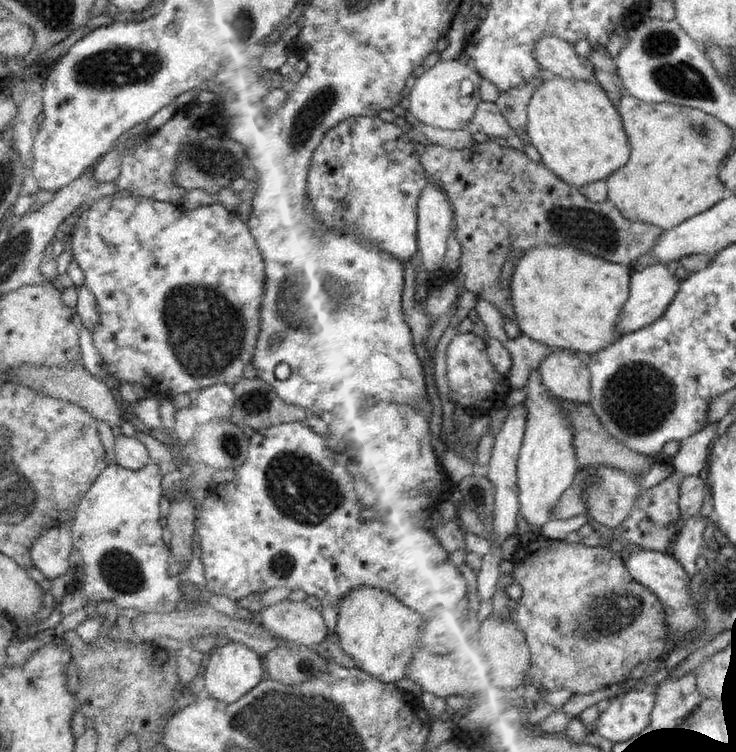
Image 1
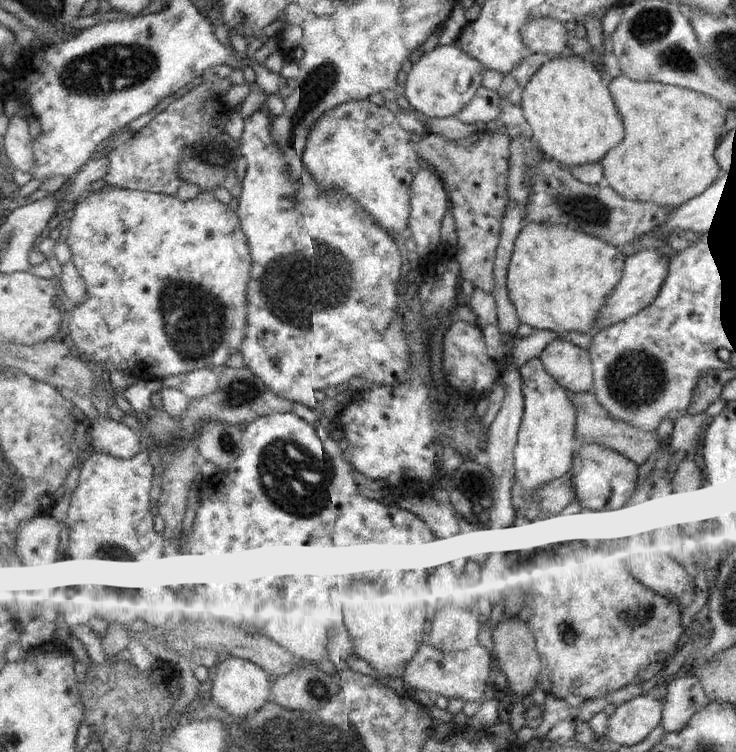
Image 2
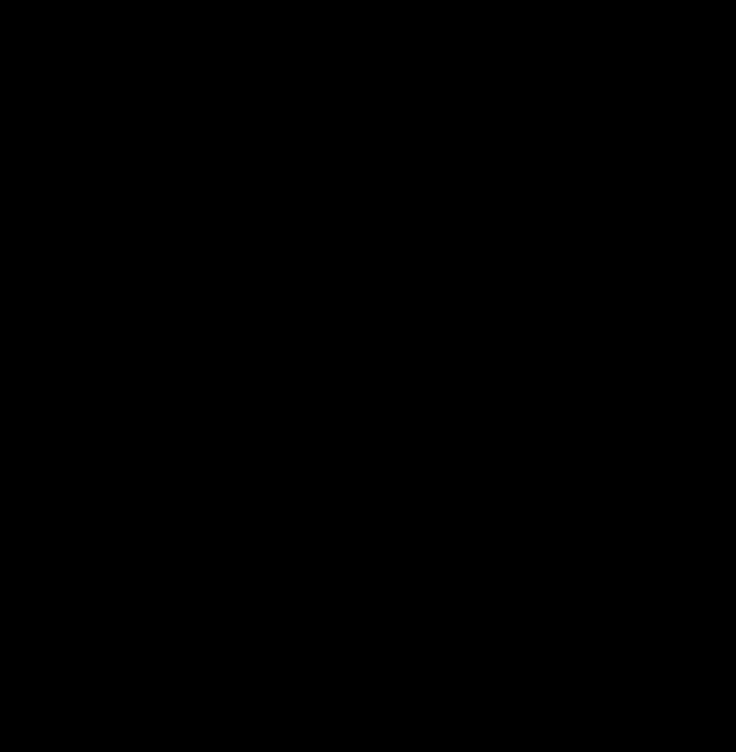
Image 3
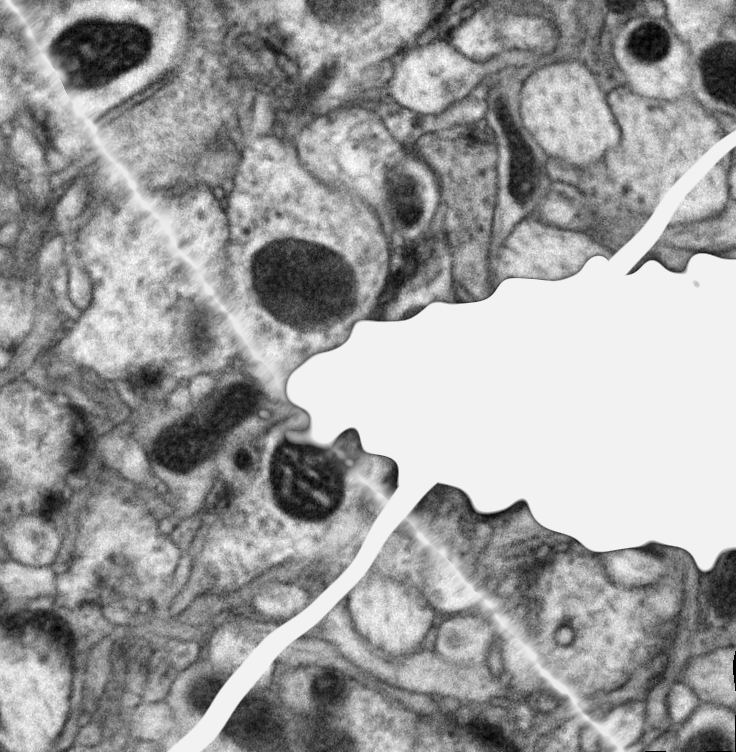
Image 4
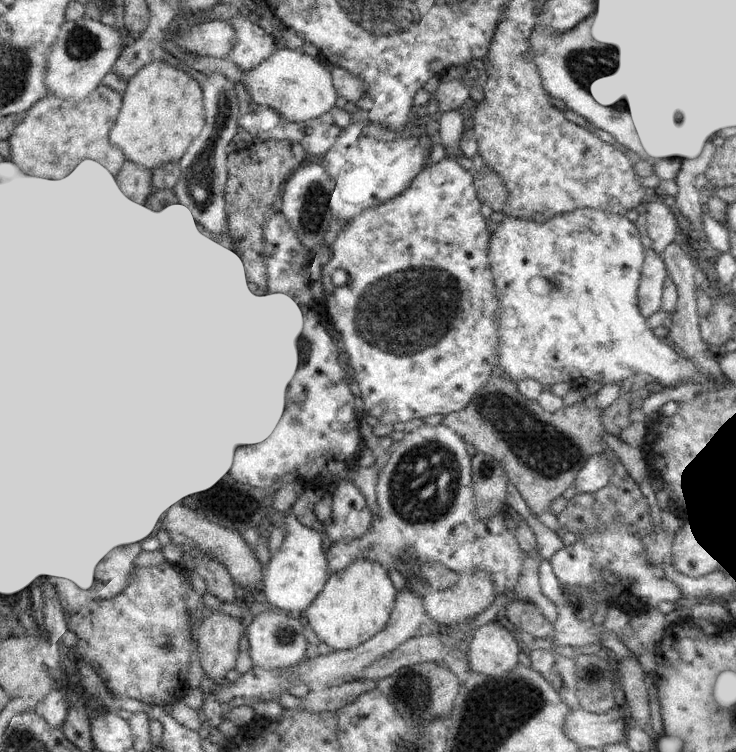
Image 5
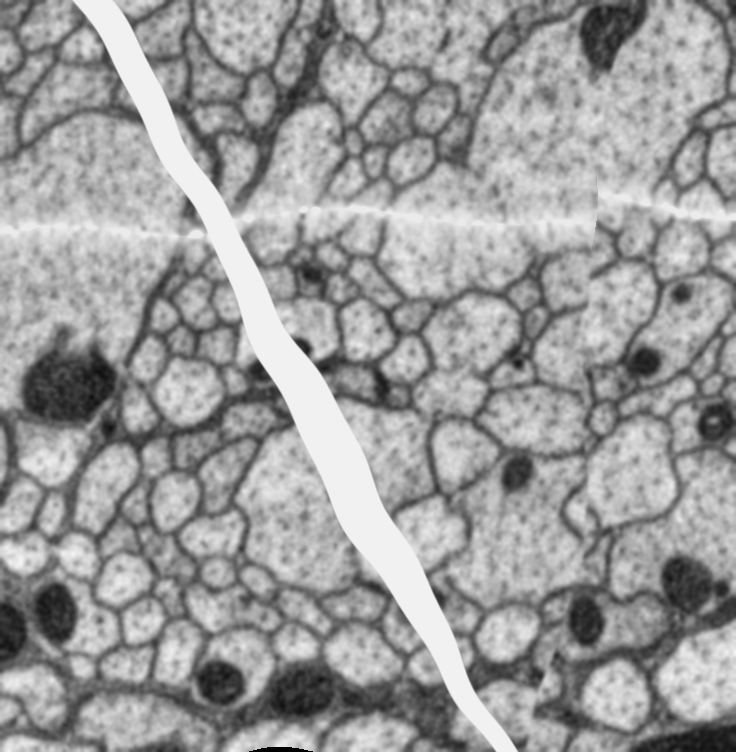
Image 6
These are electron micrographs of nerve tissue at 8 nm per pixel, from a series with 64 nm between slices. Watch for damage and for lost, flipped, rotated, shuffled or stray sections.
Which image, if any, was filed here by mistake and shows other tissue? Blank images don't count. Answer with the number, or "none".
6

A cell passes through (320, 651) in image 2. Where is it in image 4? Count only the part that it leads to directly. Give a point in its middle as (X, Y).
(278, 601)

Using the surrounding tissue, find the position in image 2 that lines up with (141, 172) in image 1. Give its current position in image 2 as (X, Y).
(133, 165)

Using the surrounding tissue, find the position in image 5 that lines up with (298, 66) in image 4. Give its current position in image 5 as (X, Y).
(416, 90)

